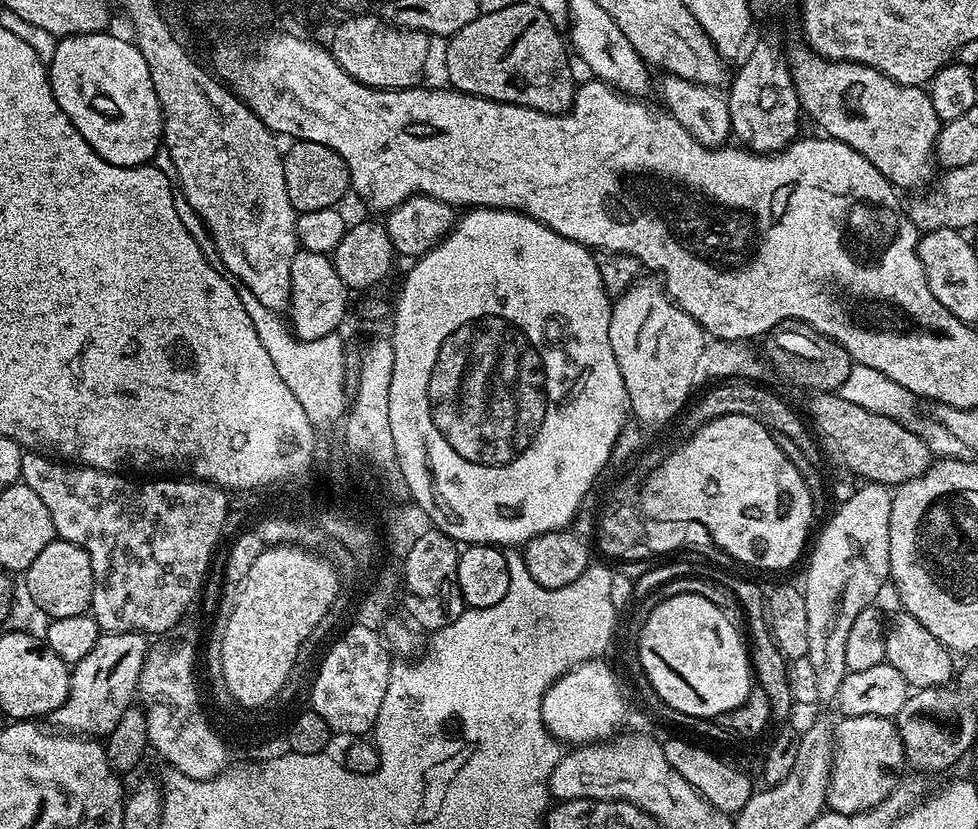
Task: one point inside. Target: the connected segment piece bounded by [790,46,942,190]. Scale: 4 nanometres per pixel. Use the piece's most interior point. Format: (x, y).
(894, 127)

